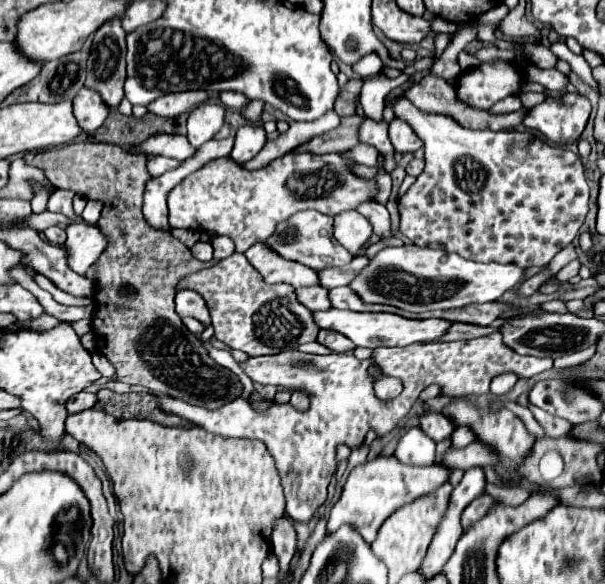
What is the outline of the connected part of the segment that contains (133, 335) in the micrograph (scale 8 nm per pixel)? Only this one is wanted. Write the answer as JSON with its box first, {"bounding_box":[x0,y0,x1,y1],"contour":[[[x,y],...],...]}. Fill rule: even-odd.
{"bounding_box":[24,142,242,408],"contour":[[[76,142],[68,146],[56,146],[40,152],[26,152],[24,162],[30,166],[36,166],[44,170],[44,176],[52,182],[52,186],[62,188],[62,190],[72,190],[74,194],[80,194],[90,200],[102,200],[104,210],[100,216],[100,226],[104,234],[108,234],[110,244],[102,252],[100,260],[96,262],[96,312],[92,316],[92,330],[96,332],[96,346],[98,352],[104,354],[112,366],[116,368],[116,378],[100,378],[88,391],[96,392],[104,384],[112,382],[128,382],[136,386],[144,386],[152,390],[154,394],[170,394],[174,398],[180,398],[184,402],[204,406],[204,408],[220,408],[222,404],[238,398],[242,394],[242,384],[236,374],[232,374],[228,368],[218,366],[200,340],[182,324],[180,316],[174,310],[174,296],[176,296],[176,286],[180,284],[182,278],[188,274],[208,266],[196,258],[192,258],[190,250],[176,240],[170,232],[160,232],[152,226],[146,224],[142,216],[142,192],[144,184],[150,180],[146,162],[146,154],[130,154],[124,148],[116,144],[106,144],[106,142]],[[130,284],[136,288],[136,296],[124,298],[120,296],[120,286]]]}

